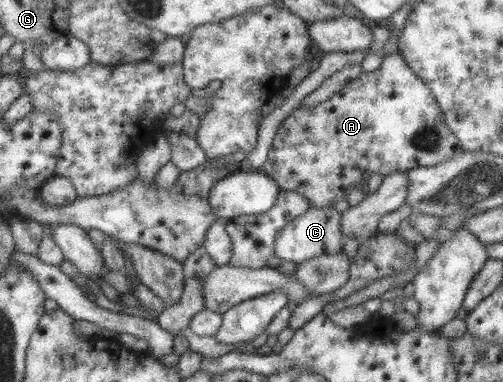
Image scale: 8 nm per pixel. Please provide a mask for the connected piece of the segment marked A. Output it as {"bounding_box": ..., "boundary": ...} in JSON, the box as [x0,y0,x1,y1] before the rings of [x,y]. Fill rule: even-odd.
{"bounding_box":[261,52,459,208],"boundary":[[[395,52],[389,54],[389,56],[384,56],[377,70],[373,70],[368,74],[362,72],[359,77],[345,84],[341,91],[333,94],[329,99],[316,104],[311,109],[301,108],[291,112],[291,114],[279,124],[279,128],[277,128],[276,134],[270,144],[265,162],[261,166],[261,171],[267,176],[270,176],[272,178],[271,180],[274,180],[275,185],[277,185],[279,189],[301,194],[301,196],[311,204],[311,208],[321,208],[327,207],[337,201],[345,200],[351,188],[361,190],[362,186],[365,186],[365,183],[363,184],[361,179],[363,170],[369,170],[371,173],[379,173],[385,176],[396,170],[406,171],[408,168],[435,166],[436,164],[441,164],[449,160],[459,149],[458,140],[451,131],[445,127],[445,123],[443,123],[443,115],[441,115],[441,111],[437,103],[435,103],[433,95],[431,95],[431,90],[421,79],[417,79],[417,76],[413,75],[413,71],[405,65],[405,61],[403,61],[401,54]]]}

